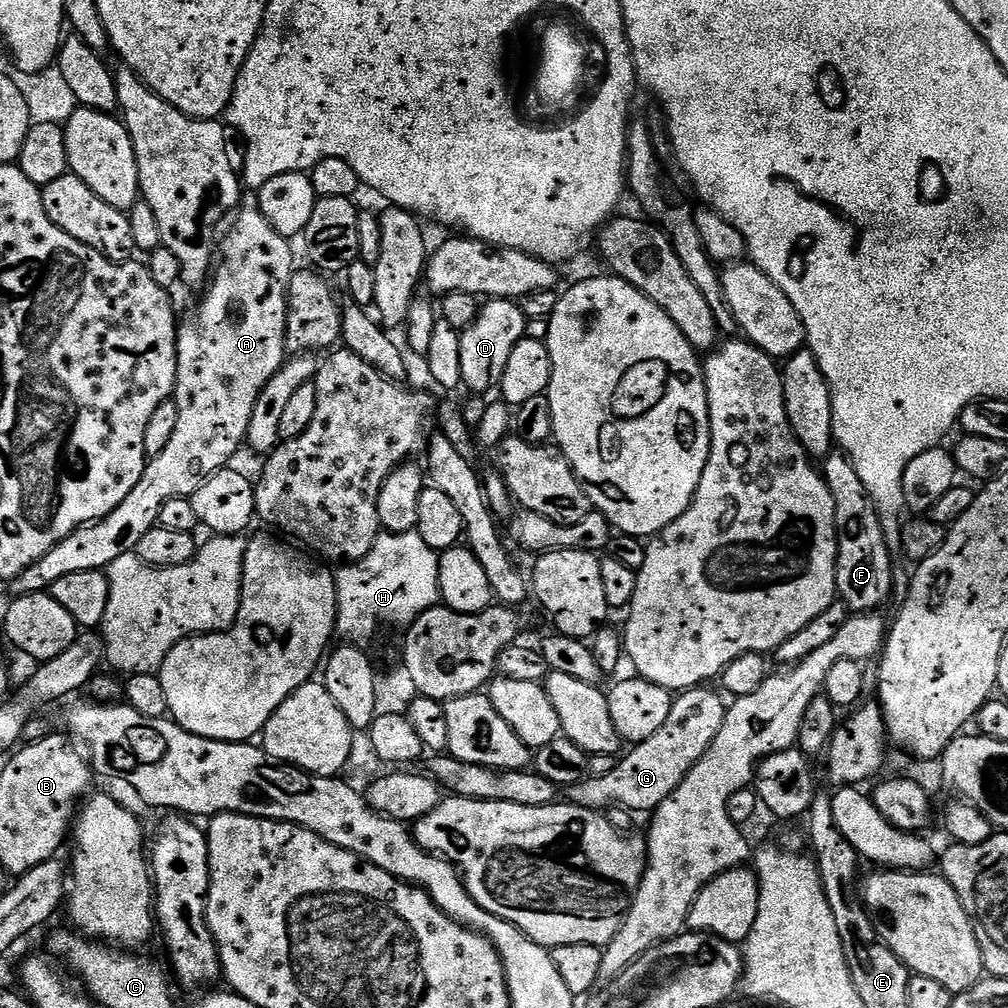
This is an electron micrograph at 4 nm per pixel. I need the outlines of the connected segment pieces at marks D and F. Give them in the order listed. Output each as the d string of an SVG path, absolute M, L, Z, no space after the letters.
M489 299L476 315L476 321L460 332L463 387L469 388L469 393L488 394L491 388L492 391L499 389L510 353L513 352L514 346L518 346L520 340L525 339L525 323L526 317L519 303Z
M833 450L823 459L822 475L834 498L834 514L838 535L836 538L836 590L839 599L853 613L872 614L892 592L892 560L894 554L886 546L878 509L870 498L858 470L839 450Z

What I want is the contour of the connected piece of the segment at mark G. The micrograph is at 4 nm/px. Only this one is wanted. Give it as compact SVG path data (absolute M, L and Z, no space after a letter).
M701 686L679 693L672 701L666 726L662 726L662 730L658 730L654 738L628 750L632 752L625 751L619 761L621 764L610 769L605 776L593 775L581 780L579 784L571 785L567 789L567 799L582 808L593 810L607 810L619 806L633 814L655 812L659 804L670 798L670 794L674 794L682 778L690 774L702 754L706 754L710 742L718 738L718 730L722 730L726 700L719 691L711 692L710 689L711 687Z

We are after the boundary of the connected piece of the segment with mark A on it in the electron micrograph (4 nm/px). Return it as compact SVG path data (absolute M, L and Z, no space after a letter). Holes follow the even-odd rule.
M245 195L243 197L242 207L235 213L234 219L236 221L233 222L232 229L228 232L228 237L225 240L223 237L222 243L219 245L218 267L211 273L210 283L207 285L207 288L209 287L208 293L205 294L204 301L200 304L200 309L189 320L181 319L176 329L178 374L176 375L174 399L178 406L178 430L174 430L174 435L171 436L166 450L162 450L162 454L151 457L145 463L142 478L138 478L138 486L134 486L134 490L130 490L128 497L110 515L104 516L96 521L95 524L85 524L83 528L79 528L77 532L70 534L62 542L58 542L58 546L54 546L54 550L50 550L50 554L43 556L34 566L30 566L25 572L18 574L18 578L10 581L11 595L13 597L29 596L32 592L48 592L54 586L54 582L58 582L58 578L66 578L66 574L78 574L81 570L94 570L95 572L106 570L110 566L110 562L114 562L114 558L122 558L122 554L135 552L138 542L142 542L142 537L149 530L159 525L162 506L166 506L166 502L170 502L174 498L192 497L202 486L202 482L206 482L215 472L220 471L221 468L227 468L233 463L232 455L239 450L240 444L242 448L242 445L245 443L248 427L250 426L250 418L254 414L254 402L258 402L258 394L262 394L266 382L270 382L270 378L274 378L274 374L278 374L278 370L284 365L286 359L284 335L286 334L286 318L288 317L288 283L292 277L294 265L292 265L292 248L288 245L291 244L289 237L278 234L272 229L270 222L266 222L266 218L260 212L255 195ZM232 307L240 308L240 313L236 313Z

